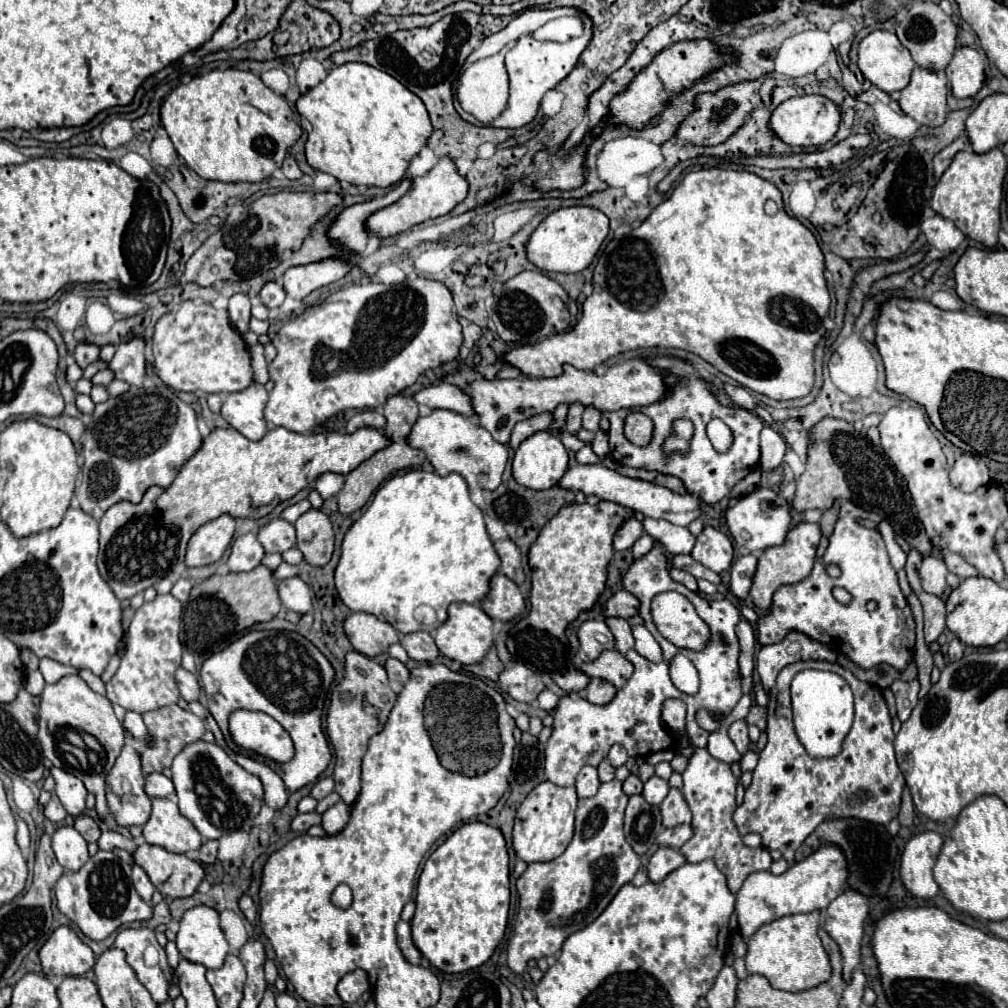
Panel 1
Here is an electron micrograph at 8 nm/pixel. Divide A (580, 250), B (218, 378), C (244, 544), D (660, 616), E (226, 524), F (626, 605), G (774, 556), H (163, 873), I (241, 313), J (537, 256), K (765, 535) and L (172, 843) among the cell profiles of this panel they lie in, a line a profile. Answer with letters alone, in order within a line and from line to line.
A J
B
C
D
E
F
G
H
I
K
L

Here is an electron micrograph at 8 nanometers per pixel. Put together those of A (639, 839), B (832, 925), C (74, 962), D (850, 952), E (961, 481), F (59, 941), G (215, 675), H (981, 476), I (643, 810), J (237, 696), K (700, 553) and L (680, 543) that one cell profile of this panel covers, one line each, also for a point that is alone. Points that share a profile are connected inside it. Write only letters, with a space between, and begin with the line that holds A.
A I
B D
C F
E H
G J
K
L

